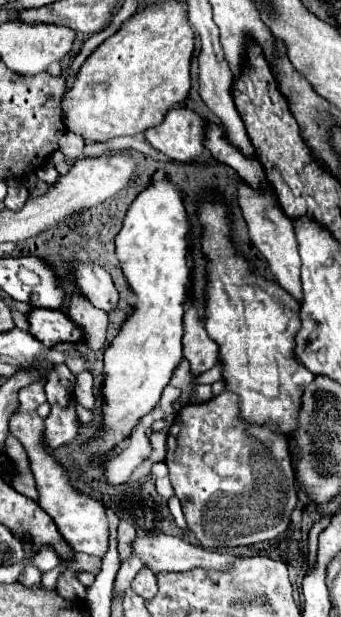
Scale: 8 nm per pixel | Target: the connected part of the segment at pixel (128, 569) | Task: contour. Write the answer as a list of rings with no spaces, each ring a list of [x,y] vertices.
[[[131,557],[129,561],[125,561],[121,567],[119,567],[119,573],[117,573],[117,579],[115,579],[115,589],[117,589],[117,593],[119,593],[119,597],[123,599],[123,591],[131,585],[131,581],[133,581],[133,577],[141,571],[141,569],[145,569],[147,565],[139,559],[139,557]]]

